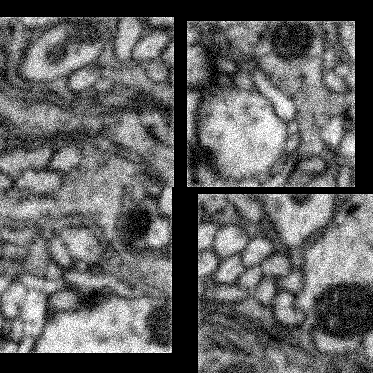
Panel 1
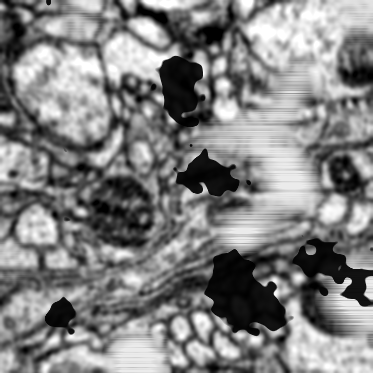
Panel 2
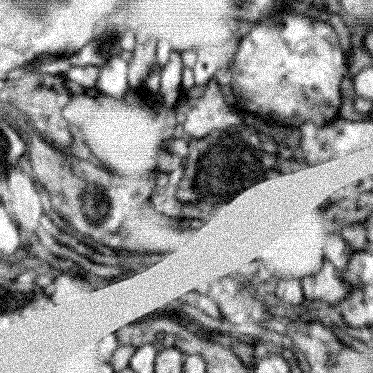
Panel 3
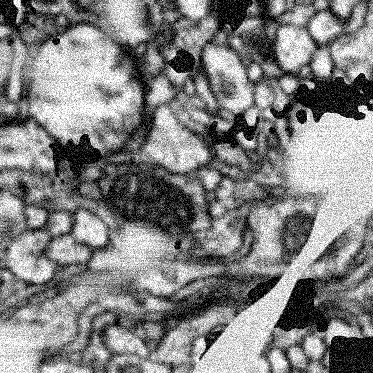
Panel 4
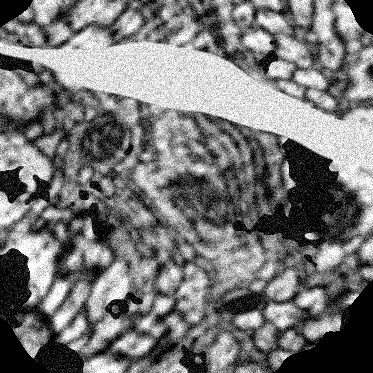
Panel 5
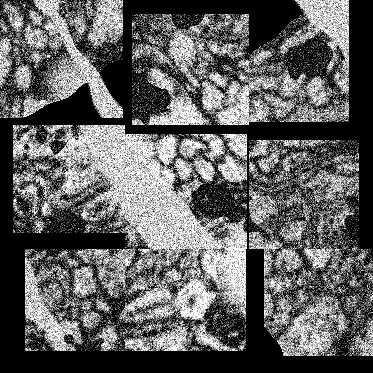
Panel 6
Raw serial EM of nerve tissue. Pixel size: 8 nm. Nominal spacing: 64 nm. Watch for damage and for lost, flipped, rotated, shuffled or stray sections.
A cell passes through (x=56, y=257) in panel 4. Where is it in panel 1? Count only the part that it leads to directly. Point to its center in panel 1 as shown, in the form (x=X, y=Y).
(x=15, y=160)

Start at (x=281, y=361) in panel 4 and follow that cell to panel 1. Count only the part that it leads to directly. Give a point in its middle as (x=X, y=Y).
(x=229, y=268)

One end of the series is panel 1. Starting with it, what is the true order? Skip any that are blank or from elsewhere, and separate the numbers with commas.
1, 5, 2, 6, 3, 4

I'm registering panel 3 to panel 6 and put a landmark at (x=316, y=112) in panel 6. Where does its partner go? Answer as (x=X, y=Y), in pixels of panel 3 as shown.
(x=208, y=352)

